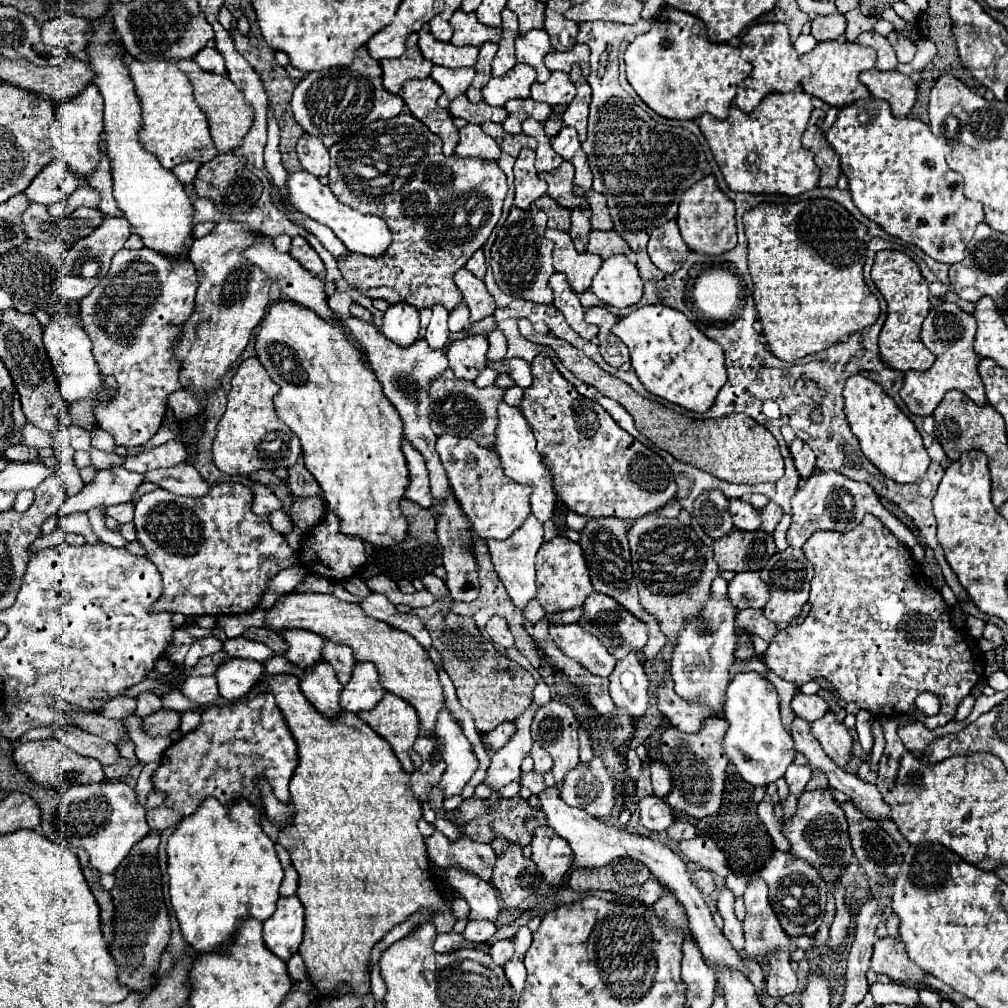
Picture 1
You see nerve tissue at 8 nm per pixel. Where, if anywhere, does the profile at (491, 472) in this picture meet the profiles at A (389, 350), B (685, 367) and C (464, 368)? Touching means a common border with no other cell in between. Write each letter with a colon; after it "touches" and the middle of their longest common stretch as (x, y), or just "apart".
A: touches (442, 465)
B: apart
C: apart

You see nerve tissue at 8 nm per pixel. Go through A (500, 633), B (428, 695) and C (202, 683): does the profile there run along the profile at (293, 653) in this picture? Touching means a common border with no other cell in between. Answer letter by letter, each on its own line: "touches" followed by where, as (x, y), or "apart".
A: apart
B: touches (303, 629)
C: apart

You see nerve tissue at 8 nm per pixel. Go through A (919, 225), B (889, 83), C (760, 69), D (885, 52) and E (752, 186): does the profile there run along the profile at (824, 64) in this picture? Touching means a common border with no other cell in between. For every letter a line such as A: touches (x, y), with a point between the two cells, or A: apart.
A: touches (855, 100)
B: touches (863, 82)
C: touches (807, 66)
D: touches (871, 48)
E: touches (805, 91)

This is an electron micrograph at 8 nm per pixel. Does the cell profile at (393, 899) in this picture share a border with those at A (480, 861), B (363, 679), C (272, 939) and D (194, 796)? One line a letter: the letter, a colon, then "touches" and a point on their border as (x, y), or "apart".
A: touches (426, 852)
B: touches (350, 710)
C: touches (304, 920)
D: touches (265, 776)

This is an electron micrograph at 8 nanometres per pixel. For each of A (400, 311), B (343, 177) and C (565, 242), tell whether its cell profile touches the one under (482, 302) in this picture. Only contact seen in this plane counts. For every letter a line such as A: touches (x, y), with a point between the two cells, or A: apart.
A: apart
B: touches (455, 283)
C: apart

